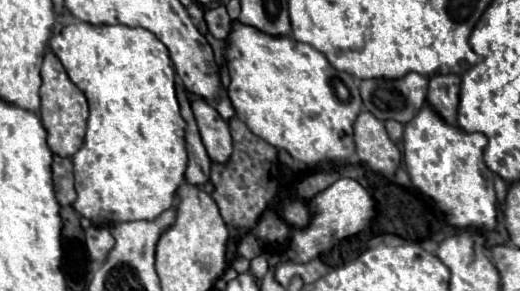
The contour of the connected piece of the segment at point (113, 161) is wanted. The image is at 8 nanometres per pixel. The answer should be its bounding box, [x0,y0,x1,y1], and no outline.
[51,22,187,224]

